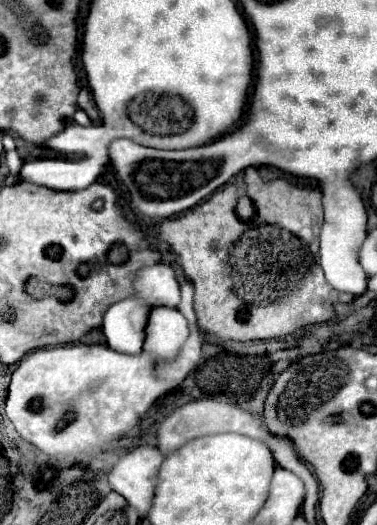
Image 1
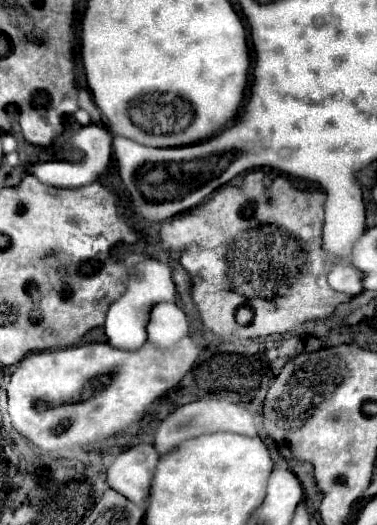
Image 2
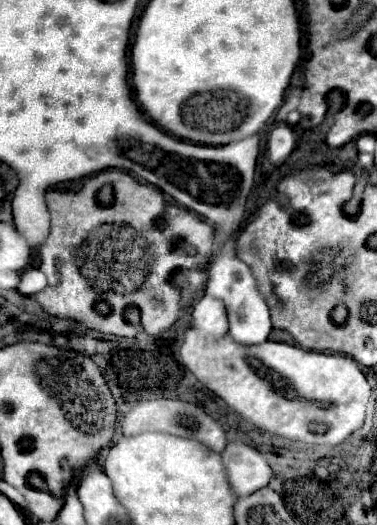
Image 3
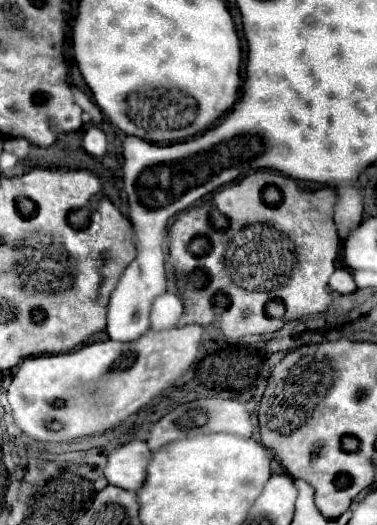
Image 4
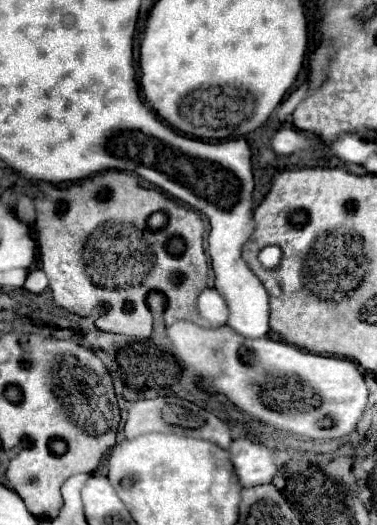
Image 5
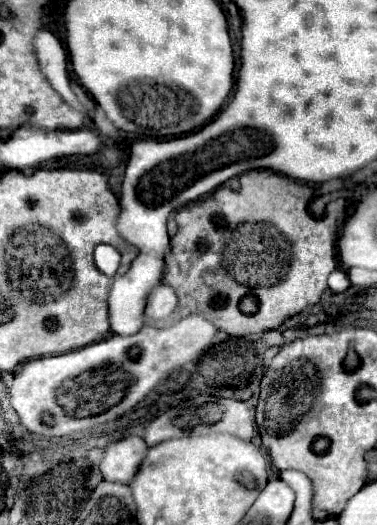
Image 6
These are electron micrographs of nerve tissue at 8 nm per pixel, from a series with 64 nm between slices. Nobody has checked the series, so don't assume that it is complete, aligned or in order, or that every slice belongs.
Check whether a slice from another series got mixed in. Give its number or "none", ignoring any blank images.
none

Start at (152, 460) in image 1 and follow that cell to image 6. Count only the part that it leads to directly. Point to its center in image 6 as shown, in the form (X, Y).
(122, 459)

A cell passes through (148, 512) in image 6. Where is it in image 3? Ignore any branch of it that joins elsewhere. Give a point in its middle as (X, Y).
(175, 489)

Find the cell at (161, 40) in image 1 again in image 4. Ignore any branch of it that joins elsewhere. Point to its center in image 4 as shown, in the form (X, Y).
(160, 21)

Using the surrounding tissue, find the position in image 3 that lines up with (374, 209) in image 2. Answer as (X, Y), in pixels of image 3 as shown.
(2, 209)

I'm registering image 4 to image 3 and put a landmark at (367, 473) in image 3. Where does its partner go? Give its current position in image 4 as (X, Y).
(9, 473)

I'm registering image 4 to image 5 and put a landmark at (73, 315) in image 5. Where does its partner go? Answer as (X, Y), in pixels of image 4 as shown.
(303, 315)

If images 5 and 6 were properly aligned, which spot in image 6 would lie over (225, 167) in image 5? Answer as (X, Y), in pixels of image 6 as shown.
(151, 167)

